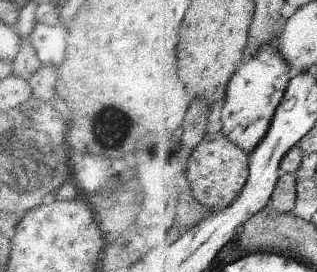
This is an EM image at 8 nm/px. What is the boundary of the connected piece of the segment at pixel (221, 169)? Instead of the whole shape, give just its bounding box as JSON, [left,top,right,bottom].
[187,131,251,210]

